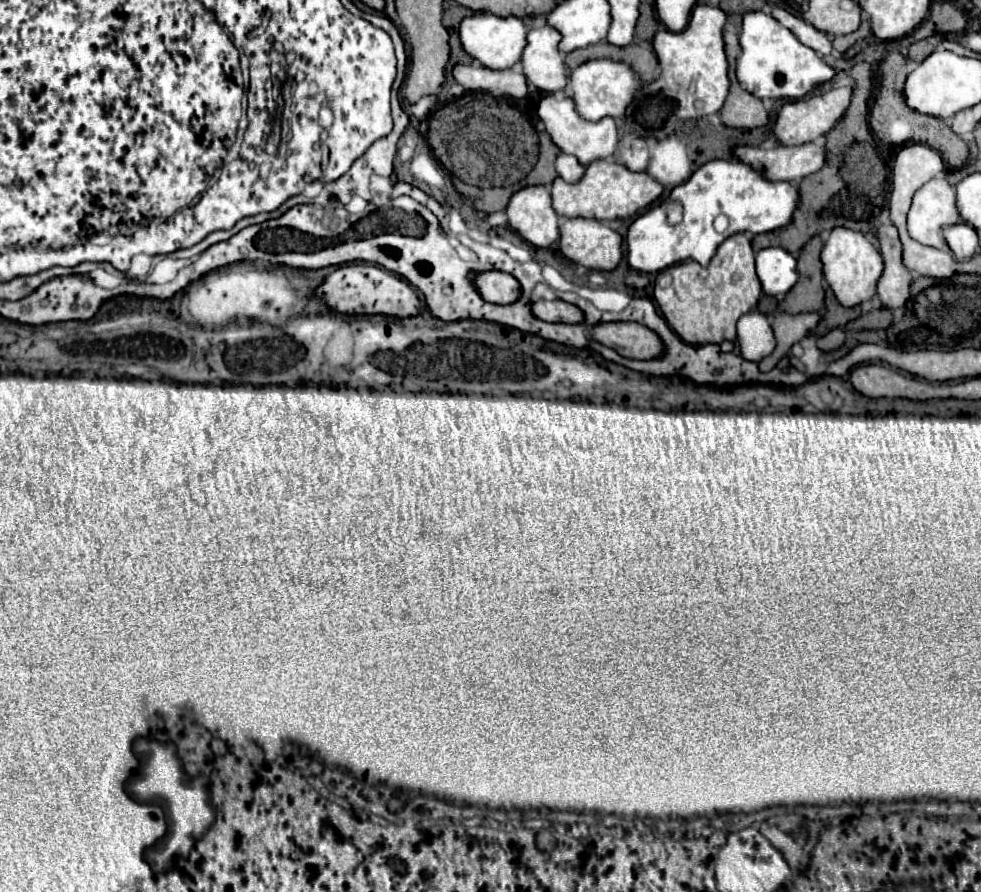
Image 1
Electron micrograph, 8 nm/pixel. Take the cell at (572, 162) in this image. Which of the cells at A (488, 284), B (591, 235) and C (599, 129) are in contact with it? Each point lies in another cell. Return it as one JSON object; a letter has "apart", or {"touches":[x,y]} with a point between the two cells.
{"A":"apart","B":"apart","C":{"touches":[575,157]}}

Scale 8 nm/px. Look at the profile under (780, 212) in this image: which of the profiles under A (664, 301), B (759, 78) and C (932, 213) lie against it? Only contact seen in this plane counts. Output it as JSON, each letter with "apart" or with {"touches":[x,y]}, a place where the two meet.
{"A":{"touches":[715,250]},"B":"apart","C":"apart"}

